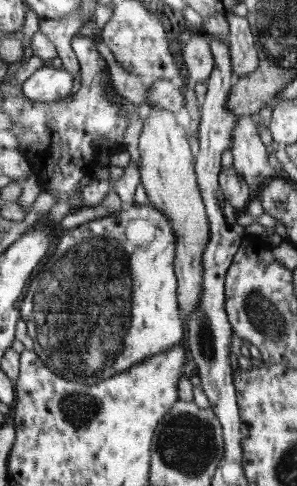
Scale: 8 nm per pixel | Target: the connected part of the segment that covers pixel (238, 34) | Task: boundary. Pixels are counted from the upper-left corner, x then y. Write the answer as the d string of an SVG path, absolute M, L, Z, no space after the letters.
M228 16L230 24L229 36L226 43L233 60L235 76L244 77L253 73L259 65L259 54L255 45L255 37L247 18L242 16Z

